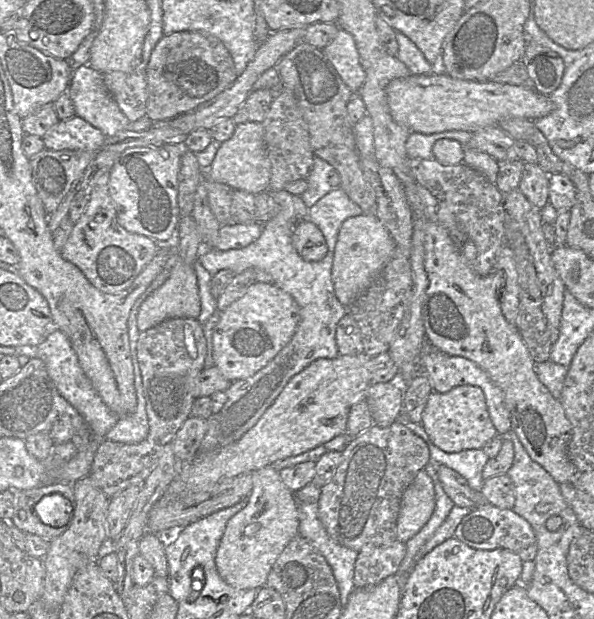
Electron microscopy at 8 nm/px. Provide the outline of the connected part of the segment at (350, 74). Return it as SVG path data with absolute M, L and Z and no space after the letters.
M339 28L335 38L322 50L343 82L351 91L358 93L365 81L366 73L361 65L353 36Z

